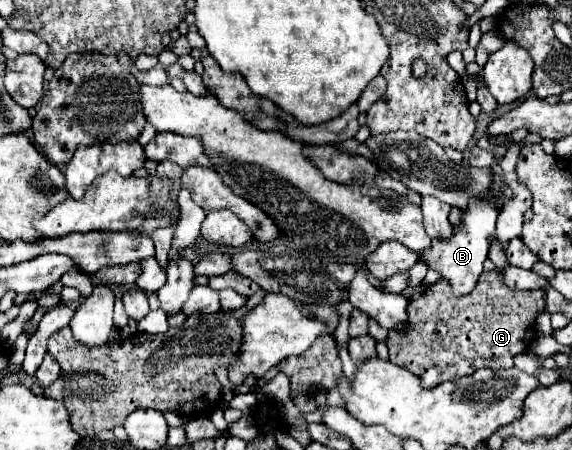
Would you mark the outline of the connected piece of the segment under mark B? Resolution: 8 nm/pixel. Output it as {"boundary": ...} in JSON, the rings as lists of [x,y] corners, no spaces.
{"boundary":[[[491,172],[491,184],[489,184],[485,196],[469,198],[469,204],[461,214],[461,222],[459,222],[459,226],[453,228],[451,238],[449,240],[435,238],[431,242],[431,248],[427,248],[419,254],[419,260],[429,264],[429,268],[439,270],[441,276],[451,282],[453,292],[457,296],[469,294],[475,288],[477,278],[483,272],[483,262],[487,260],[487,254],[489,254],[491,236],[495,236],[495,230],[497,230],[495,224],[497,224],[497,216],[501,212],[501,206],[499,206],[501,198],[505,198],[505,182]]]}

